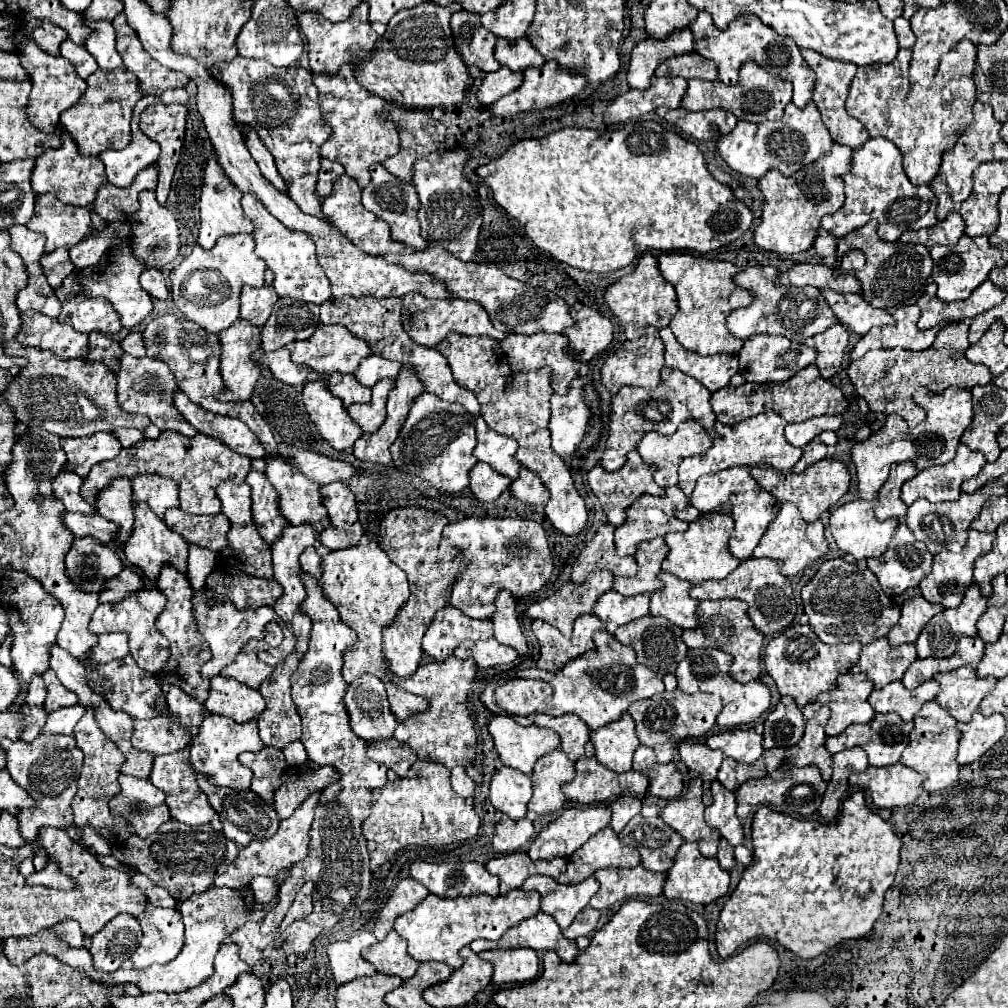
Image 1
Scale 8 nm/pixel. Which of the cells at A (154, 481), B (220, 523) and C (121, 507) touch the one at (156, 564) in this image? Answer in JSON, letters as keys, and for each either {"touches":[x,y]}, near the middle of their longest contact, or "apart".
{"A":{"touches":[151,509]},"B":{"touches":[175,532]},"C":{"touches":[133,525]}}

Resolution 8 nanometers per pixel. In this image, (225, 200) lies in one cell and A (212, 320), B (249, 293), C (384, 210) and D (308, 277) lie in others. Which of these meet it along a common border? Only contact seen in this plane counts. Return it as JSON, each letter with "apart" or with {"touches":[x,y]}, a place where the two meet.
{"A":{"touches":[219,238]},"B":"apart","C":"apart","D":{"touches":[245,214]}}

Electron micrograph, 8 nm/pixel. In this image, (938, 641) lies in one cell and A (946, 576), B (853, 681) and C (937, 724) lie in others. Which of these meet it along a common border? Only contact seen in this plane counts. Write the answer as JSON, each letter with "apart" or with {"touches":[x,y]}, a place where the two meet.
{"A":{"touches":[962,598]},"B":"apart","C":"apart"}

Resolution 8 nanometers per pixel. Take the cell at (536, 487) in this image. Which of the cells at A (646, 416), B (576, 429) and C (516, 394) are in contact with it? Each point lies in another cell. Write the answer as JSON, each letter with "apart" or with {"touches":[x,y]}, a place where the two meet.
{"A":"apart","B":"apart","C":{"touches":[540,480]}}

